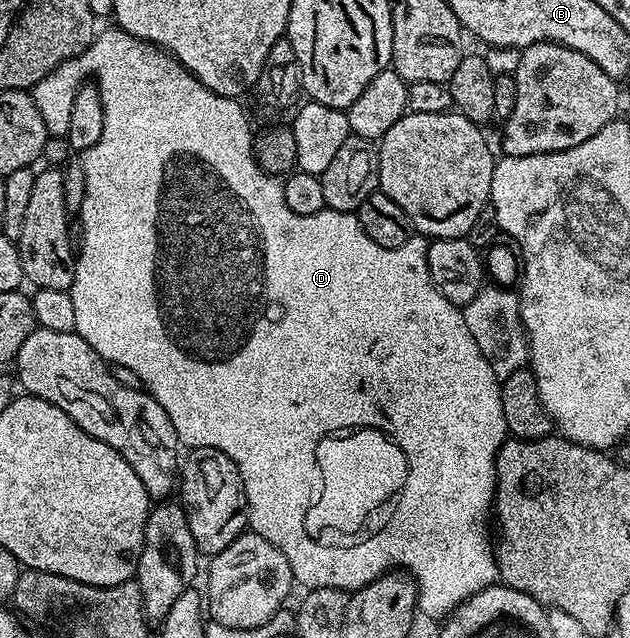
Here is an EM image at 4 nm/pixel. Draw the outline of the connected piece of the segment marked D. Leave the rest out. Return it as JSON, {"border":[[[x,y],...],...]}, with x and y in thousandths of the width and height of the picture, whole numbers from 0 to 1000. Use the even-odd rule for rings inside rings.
{"border":[[[183,39],[173,42],[173,49],[160,47],[132,83],[87,105],[78,118],[67,121],[67,127],[60,127],[48,143],[54,165],[60,165],[60,177],[67,177],[67,190],[73,190],[73,202],[78,213],[83,215],[89,215],[89,212],[95,212],[95,215],[106,213],[108,197],[111,196],[111,171],[117,166],[121,141],[135,135],[144,125],[140,124],[144,118],[152,122],[148,124],[149,133],[159,143],[159,157],[165,172],[162,215],[156,215],[156,227],[149,227],[141,237],[132,238],[130,243],[130,249],[133,249],[133,313],[127,318],[127,356],[133,361],[133,376],[129,381],[125,376],[124,381],[124,398],[117,406],[121,426],[111,451],[117,472],[121,524],[133,530],[170,569],[175,572],[179,569],[200,572],[202,578],[206,578],[208,583],[216,585],[224,592],[224,608],[241,619],[268,650],[284,693],[294,702],[332,701],[333,704],[346,704],[371,723],[371,729],[381,738],[389,779],[394,782],[392,824],[397,828],[398,837],[422,842],[422,848],[429,848],[429,854],[435,854],[435,861],[441,861],[448,867],[448,873],[454,873],[454,879],[460,879],[465,909],[475,918],[478,914],[483,923],[529,920],[557,929],[587,917],[587,911],[606,904],[614,895],[640,892],[660,911],[665,956],[671,962],[675,958],[686,970],[703,972],[717,962],[721,953],[730,945],[738,945],[752,929],[783,918],[789,912],[787,867],[783,846],[779,843],[775,846],[775,813],[778,820],[778,803],[783,799],[787,781],[787,712],[810,680],[803,658],[798,654],[797,622],[794,621],[795,596],[789,594],[784,578],[778,578],[778,566],[771,566],[771,560],[765,560],[765,547],[759,547],[752,528],[746,528],[746,516],[740,516],[735,486],[725,476],[716,475],[692,451],[683,434],[683,422],[679,420],[681,376],[673,371],[656,371],[630,387],[608,387],[600,384],[600,378],[587,378],[587,371],[581,371],[581,359],[575,359],[570,335],[557,331],[524,331],[519,328],[497,337],[467,334],[460,328],[460,321],[454,321],[449,285],[440,276],[427,274],[425,270],[417,268],[410,259],[406,243],[400,238],[403,199],[394,194],[394,180],[379,168],[379,160],[365,152],[341,149],[338,143],[327,139],[327,133],[321,133],[321,127],[308,122],[275,86],[268,86],[267,82],[259,80],[248,69],[235,67],[229,61],[216,61],[206,52],[192,49]]]}

